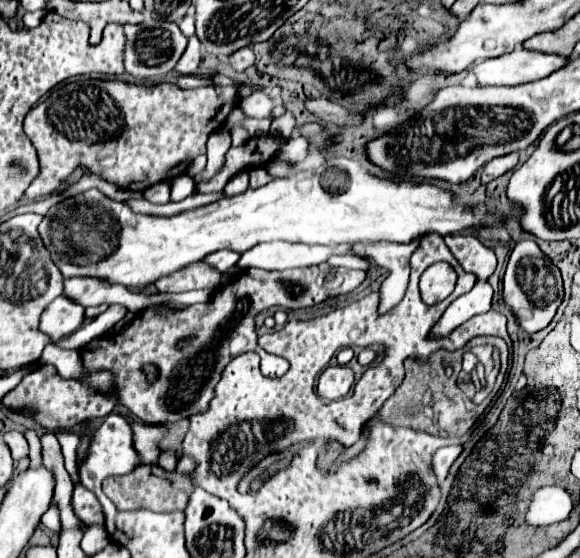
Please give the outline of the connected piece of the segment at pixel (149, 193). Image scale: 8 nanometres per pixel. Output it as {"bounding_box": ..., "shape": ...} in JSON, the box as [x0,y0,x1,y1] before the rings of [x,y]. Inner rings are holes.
{"bounding_box":[144,182,170,204],"shape":[[[158,182],[154,186],[150,186],[144,192],[144,198],[152,204],[166,204],[170,202],[170,184],[168,182]]]}

